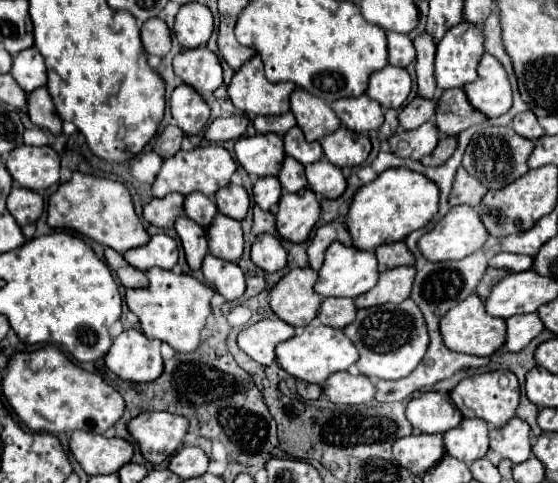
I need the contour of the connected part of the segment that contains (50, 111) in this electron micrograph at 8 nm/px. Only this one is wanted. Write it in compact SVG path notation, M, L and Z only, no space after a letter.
M45 86L33 90L27 98L27 104L29 104L29 118L35 126L45 128L51 134L61 134L61 120L57 118L55 106Z

